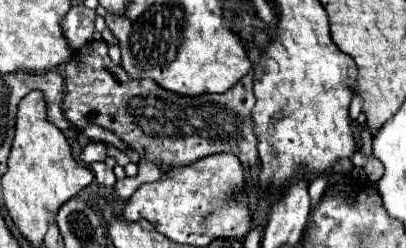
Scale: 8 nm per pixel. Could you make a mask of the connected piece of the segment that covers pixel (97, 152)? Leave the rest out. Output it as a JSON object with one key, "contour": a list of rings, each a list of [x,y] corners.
{"contour":[[[88,144],[82,154],[80,154],[80,160],[84,164],[92,164],[92,162],[102,162],[106,158],[106,148],[102,144]]]}

